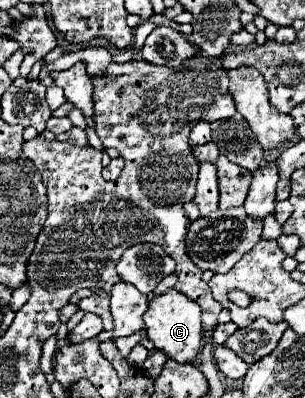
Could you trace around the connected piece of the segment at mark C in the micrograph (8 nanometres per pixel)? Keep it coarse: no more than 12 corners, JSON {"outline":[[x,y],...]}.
{"outline":[[174,288],[150,300],[146,334],[174,362],[202,348],[202,308]]}

